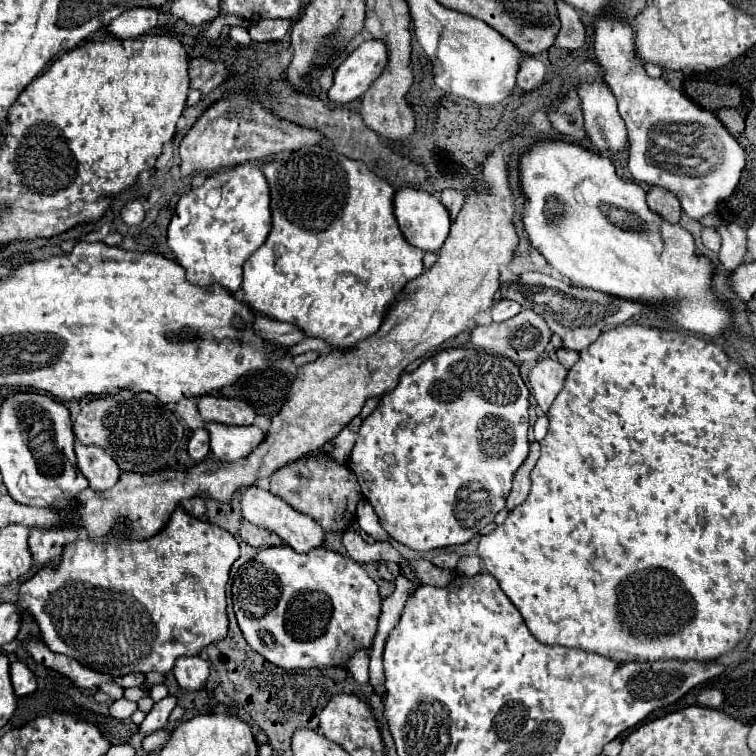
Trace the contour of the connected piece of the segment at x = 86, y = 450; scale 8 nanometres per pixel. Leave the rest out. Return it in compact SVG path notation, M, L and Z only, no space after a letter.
M76 444L76 458L78 458L80 472L90 482L90 488L106 490L118 482L120 470L116 462L102 448Z

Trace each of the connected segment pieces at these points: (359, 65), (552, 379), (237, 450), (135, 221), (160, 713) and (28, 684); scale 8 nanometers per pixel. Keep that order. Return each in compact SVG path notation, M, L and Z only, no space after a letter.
M366 40L356 50L352 50L336 68L334 84L328 90L332 102L352 102L360 98L370 84L382 74L386 68L388 54L386 44L382 40Z
M550 358L538 360L536 366L530 370L528 382L532 386L532 392L534 392L538 406L544 412L552 406L556 394L562 390L566 374L568 374L568 370L560 362L550 360Z
M206 424L210 432L210 450L220 462L238 462L248 458L256 446L266 440L266 432L258 426L226 426Z
M138 200L128 201L121 210L123 222L129 225L139 225L144 220L144 208Z
M166 696L166 698L162 698L160 702L156 702L154 708L150 710L150 714L146 716L146 720L138 726L140 734L148 736L148 734L154 734L156 730L164 728L166 722L168 722L170 712L174 710L174 706L176 706L176 698L172 698L172 696Z
M24 662L10 664L10 680L12 680L14 692L18 696L26 696L26 694L32 694L36 690L36 676Z

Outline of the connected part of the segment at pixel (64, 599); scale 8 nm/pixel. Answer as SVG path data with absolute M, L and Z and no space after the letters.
M176 508L170 516L170 520L166 522L166 526L144 540L130 540L126 538L128 532L128 520L118 520L116 526L110 530L108 540L102 542L92 542L92 540L78 540L72 544L66 544L62 548L62 558L58 560L58 564L48 564L42 570L38 570L30 580L26 580L20 586L20 608L32 612L38 620L40 626L40 636L46 642L46 646L52 652L60 652L66 654L70 658L74 658L76 662L80 662L82 666L88 666L92 670L98 672L110 672L110 674L130 674L130 672L140 672L140 674L148 674L148 672L160 672L160 674L168 674L174 666L174 660L178 656L196 656L200 654L200 650L204 650L208 644L218 642L226 636L228 630L228 616L226 616L226 582L228 582L228 572L230 566L236 562L238 554L240 554L240 546L236 542L236 538L226 532L220 526L214 526L206 520L194 518L192 514L188 514L184 508Z

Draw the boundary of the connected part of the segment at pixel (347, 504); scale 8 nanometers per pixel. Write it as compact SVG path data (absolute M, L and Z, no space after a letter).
M326 454L308 458L306 462L298 462L294 466L282 466L270 476L270 480L272 494L280 496L294 510L312 516L324 528L324 532L342 532L356 518L356 504L362 498L358 480L350 468L334 462Z

